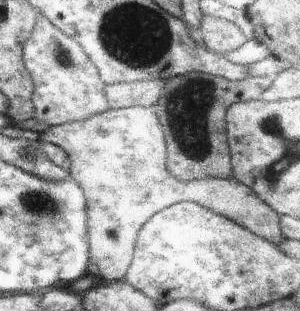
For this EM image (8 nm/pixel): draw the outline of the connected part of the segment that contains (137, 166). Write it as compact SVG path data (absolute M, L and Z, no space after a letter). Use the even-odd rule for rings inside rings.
M110 108L82 120L54 126L50 133L46 131L39 135L41 142L54 143L68 154L70 171L84 189L90 217L90 263L98 267L102 279L118 281L124 277L134 251L134 233L138 233L140 225L156 211L178 201L194 201L214 213L232 217L232 221L272 243L284 241L280 215L268 209L268 205L264 205L246 185L240 185L234 179L204 177L180 181L172 177L166 169L164 133L152 109ZM108 191L112 191L112 195L104 195Z

